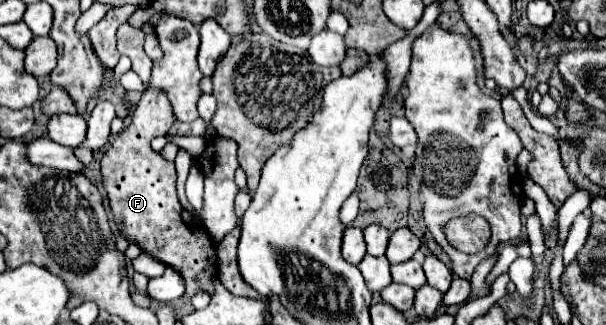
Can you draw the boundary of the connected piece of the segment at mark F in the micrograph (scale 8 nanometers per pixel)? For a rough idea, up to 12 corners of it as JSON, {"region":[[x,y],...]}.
{"region":[[148,88],[100,160],[124,240],[212,296],[216,244],[150,148],[172,106]]}

